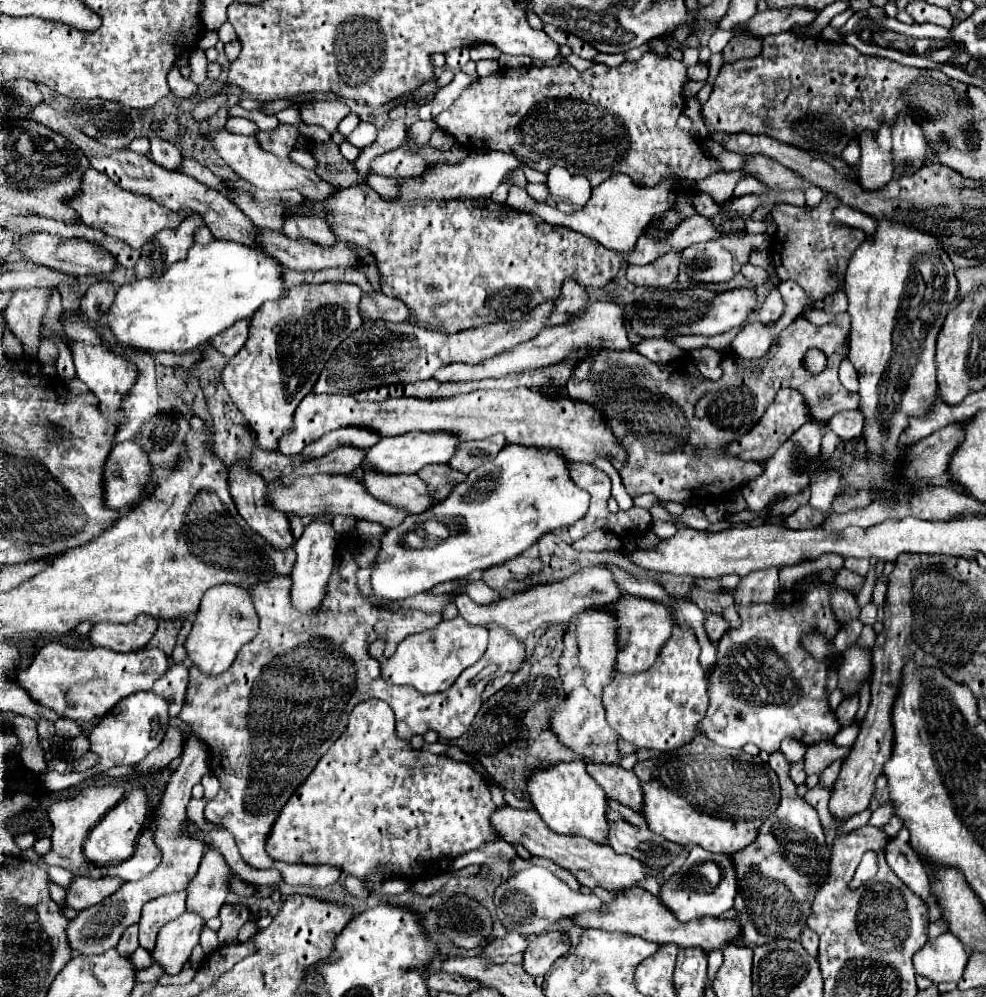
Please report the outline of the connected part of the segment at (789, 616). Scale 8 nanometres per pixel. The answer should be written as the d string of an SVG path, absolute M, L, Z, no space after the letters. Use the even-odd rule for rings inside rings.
M819 587L809 593L805 591L781 591L773 603L765 605L751 605L749 609L737 609L741 617L739 629L729 629L717 641L717 657L715 665L707 675L709 687L709 707L701 723L697 725L699 733L709 737L715 745L727 749L743 749L743 745L753 743L761 751L775 753L783 739L791 737L805 745L815 745L819 741L831 741L837 731L839 723L835 719L835 711L827 705L827 663L813 659L799 643L803 631L819 629L831 641L837 631L839 623L831 611L829 603L829 587ZM779 671L785 671L781 677Z

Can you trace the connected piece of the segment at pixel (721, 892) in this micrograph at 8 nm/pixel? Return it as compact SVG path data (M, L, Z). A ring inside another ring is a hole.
M691 847L689 857L685 861L685 865L671 875L667 881L661 883L659 889L659 899L661 903L681 921L693 921L693 919L703 919L703 917L719 917L721 913L729 911L733 907L733 897L737 895L737 877L733 877L733 865L729 865L729 857L721 855L721 853L711 853L707 849L701 847ZM705 861L713 861L719 869L721 869L721 883L713 889L709 887L709 883L703 883L703 877L697 873L695 863L705 863Z

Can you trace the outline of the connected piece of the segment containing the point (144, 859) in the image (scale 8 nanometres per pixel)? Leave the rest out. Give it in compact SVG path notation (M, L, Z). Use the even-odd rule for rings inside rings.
M149 827L143 831L143 835L137 841L137 849L131 859L125 861L127 877L125 879L141 879L149 875L161 861L161 853L157 853L157 847L153 841L149 841Z

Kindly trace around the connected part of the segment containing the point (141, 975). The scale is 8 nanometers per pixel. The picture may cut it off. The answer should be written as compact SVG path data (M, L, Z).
M151 965L147 969L137 969L135 975L137 981L157 981L161 977L161 969L157 969L157 965Z

